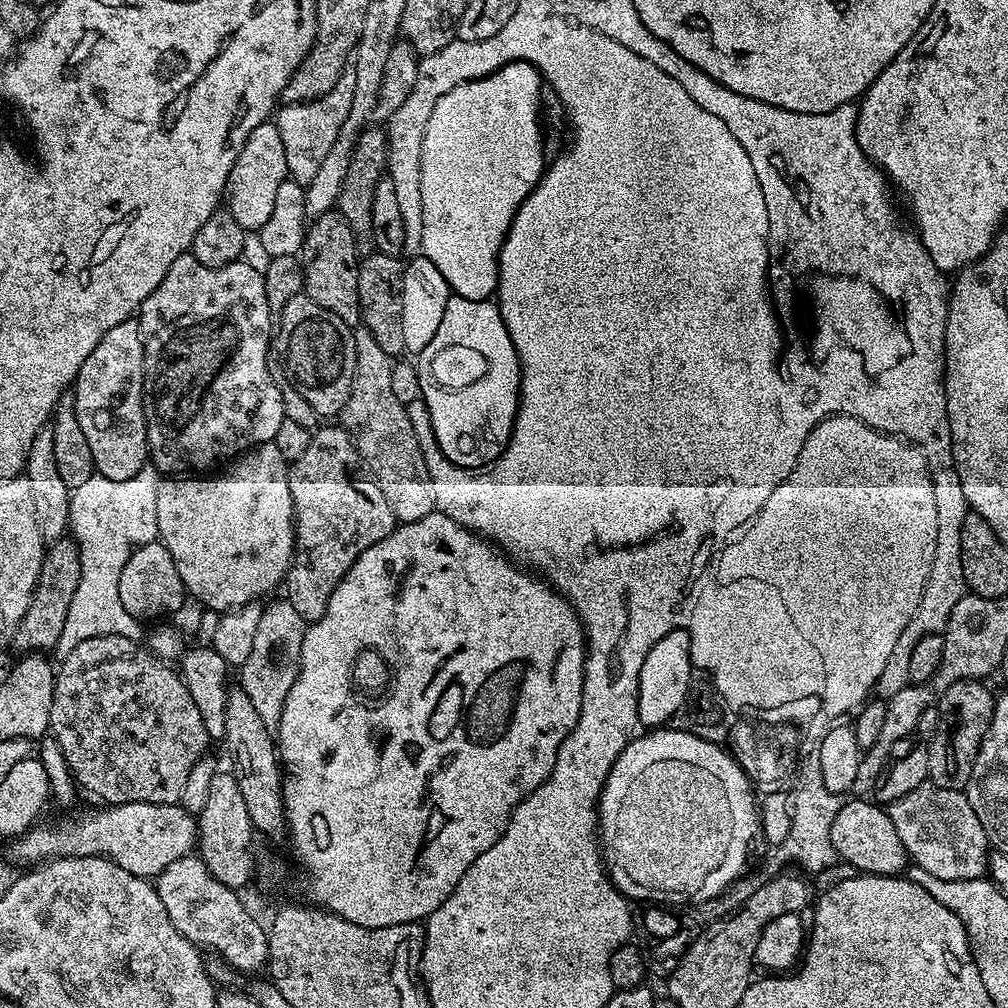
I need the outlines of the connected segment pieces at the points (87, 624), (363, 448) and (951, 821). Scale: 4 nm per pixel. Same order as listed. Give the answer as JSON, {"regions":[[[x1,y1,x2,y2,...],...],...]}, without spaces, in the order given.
{"regions":[[[145,466,134,474,134,478,115,480,94,474,82,482,82,486,71,489,70,518,68,526,71,539,80,547,82,558,82,578,78,578,78,590,74,594,74,602,70,602,70,611,66,613,66,626,62,626,62,638,58,638,54,649,57,657,63,658,78,646,78,642,86,642,86,638,102,638,103,636,121,636,131,640,140,640,146,628,141,621,134,619,130,610,122,606,119,597,119,583,122,582,122,568,130,562,130,554,135,548,153,543,158,537,158,486,161,477,155,468]],[[363,326,357,327,352,333,354,338,354,354,356,355,356,369,354,370,354,382,350,390,350,398,346,398,346,406,340,411,338,417,339,427,344,428,350,434,352,444,356,447,356,453,360,455,361,465,366,469,369,468,371,479,375,480,376,485,382,490,382,494,386,494,386,502,390,502,390,510,394,510,397,521,400,524,409,524,410,522,418,522,418,518,426,518,426,514,436,511,436,503,434,502,434,482,430,482,430,470,426,470,426,458,422,458,422,446,418,446,418,438,414,438,414,426,410,426,410,418,405,401,400,401,400,396,396,393,396,380,392,377,393,357,386,354,386,350,382,350,382,346,378,346,378,342,374,342,374,334,370,334,370,330]],[[925,782,892,801,886,811,915,867,947,880,978,880,987,873,990,841,982,822,978,822,978,814,974,814,974,806,970,806,961,789]]]}

